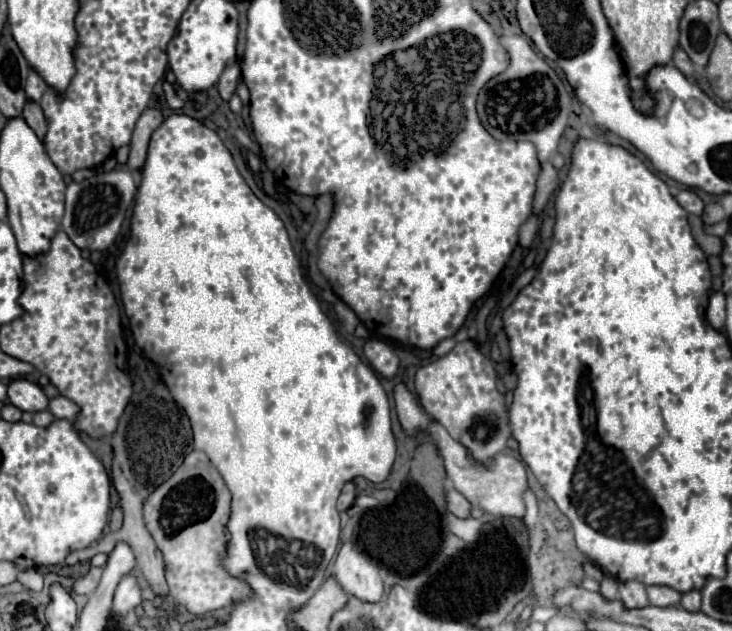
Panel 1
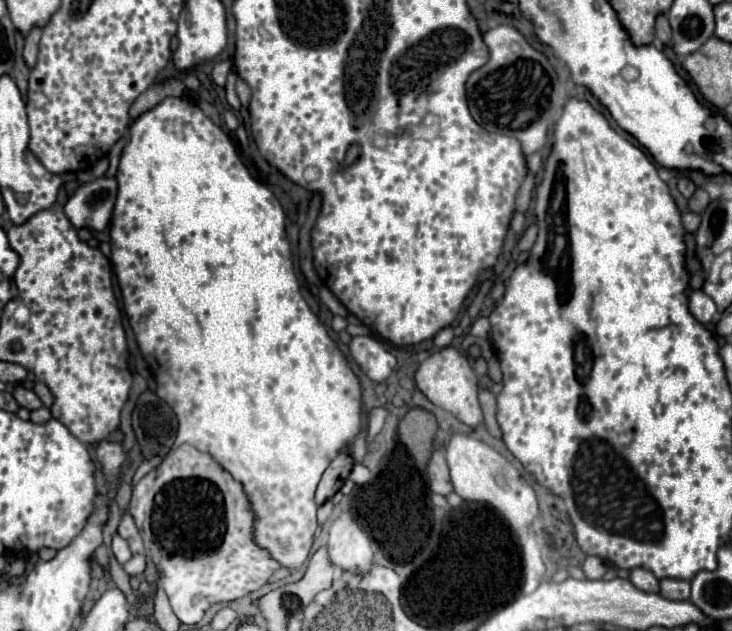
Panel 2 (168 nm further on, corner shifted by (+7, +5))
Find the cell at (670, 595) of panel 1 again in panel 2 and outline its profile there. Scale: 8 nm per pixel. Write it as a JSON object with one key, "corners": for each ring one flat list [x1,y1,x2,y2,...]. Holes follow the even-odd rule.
{"corners":[[640,567,630,571,630,581,632,581,634,587,638,587,638,589,642,589,646,593,658,593,658,589,660,589,658,579,650,571,640,569]]}

